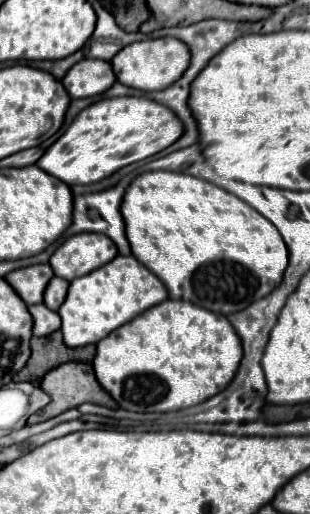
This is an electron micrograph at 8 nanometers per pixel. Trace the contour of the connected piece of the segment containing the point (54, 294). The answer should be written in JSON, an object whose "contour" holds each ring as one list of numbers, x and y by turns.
{"contour":[[51,278,47,290,45,290,45,300,43,304,49,308,49,310,59,310,59,306,65,302,65,296,67,296,67,288,69,288,69,282,63,280,63,278]]}

